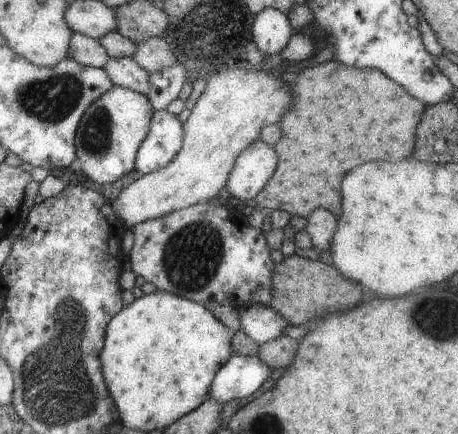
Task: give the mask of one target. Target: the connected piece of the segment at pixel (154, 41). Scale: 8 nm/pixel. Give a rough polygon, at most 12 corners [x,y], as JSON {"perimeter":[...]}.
{"perimeter":[[163,37],[135,43],[135,60],[155,72],[176,58]]}

